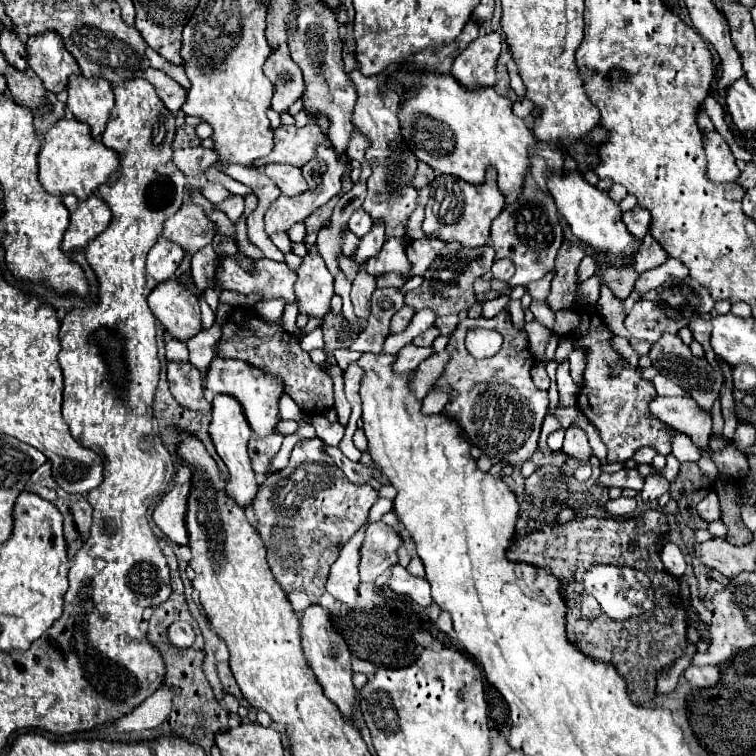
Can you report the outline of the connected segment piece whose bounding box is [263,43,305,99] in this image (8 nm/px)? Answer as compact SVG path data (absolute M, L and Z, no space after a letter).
M285 43L277 45L277 49L271 51L263 65L263 71L267 79L273 83L273 93L295 93L295 99L301 99L305 89L303 75L291 59L289 47Z

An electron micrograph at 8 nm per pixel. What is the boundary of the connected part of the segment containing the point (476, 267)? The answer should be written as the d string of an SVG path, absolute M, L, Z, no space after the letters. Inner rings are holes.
M447 243L437 253L437 257L435 257L433 265L427 269L427 273L423 275L423 283L405 295L405 305L411 305L415 311L429 307L439 317L457 315L477 303L475 295L473 295L473 281L477 277L481 277L483 273L491 271L493 261L495 261L495 249L491 243L485 243L477 249L465 249L459 243ZM439 279L441 279L441 285L439 285Z

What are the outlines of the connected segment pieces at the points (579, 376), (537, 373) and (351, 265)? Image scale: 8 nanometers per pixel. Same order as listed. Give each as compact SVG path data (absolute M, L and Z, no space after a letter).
M575 349L569 357L571 363L571 377L575 381L575 385L581 389L581 381L583 381L583 369L585 369L585 353L581 353L581 349Z
M539 361L535 367L533 367L533 381L535 381L535 385L539 387L539 389L543 389L543 391L547 391L549 389L549 377L547 377L547 373L545 373L545 365Z
M343 253L341 255L337 255L337 261L339 261L339 269L347 275L347 279L349 281L353 281L353 277L357 275L357 269L359 269L359 263L355 263L353 259L349 259L349 257L345 257Z

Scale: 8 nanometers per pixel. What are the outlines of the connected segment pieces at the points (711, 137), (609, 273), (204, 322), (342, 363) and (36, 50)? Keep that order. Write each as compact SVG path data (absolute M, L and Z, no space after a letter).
M705 133L703 147L707 153L707 175L717 183L735 183L739 177L739 169L735 165L735 157L727 145L727 141L717 133Z
M607 267L607 269L603 269L603 273L599 277L601 277L601 283L607 283L611 287L611 291L617 295L617 299L625 301L629 297L629 293L633 291L633 285L639 275L635 273L633 267L623 267L623 269Z
M201 291L197 293L197 299L199 299L199 307L201 307L201 329L203 329L203 331L207 331L207 329L213 325L213 321L215 321L215 315L213 315L211 307L207 305L205 297L201 295Z
M337 349L333 355L335 355L337 365L339 365L341 369L347 369L349 363L353 363L353 361L357 361L357 359L361 357L357 351L351 351L351 349Z
M53 31L29 37L27 49L29 67L39 75L45 89L51 93L61 93L67 87L67 77L81 73L73 55L65 49L61 37Z

